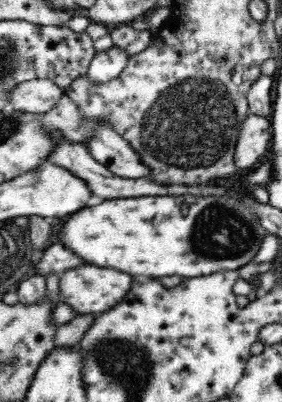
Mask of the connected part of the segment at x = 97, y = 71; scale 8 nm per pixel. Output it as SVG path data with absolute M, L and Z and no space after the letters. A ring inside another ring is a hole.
M121 47L109 48L99 54L95 54L89 69L86 70L86 78L92 84L105 84L117 78L127 67L129 57L121 50Z

